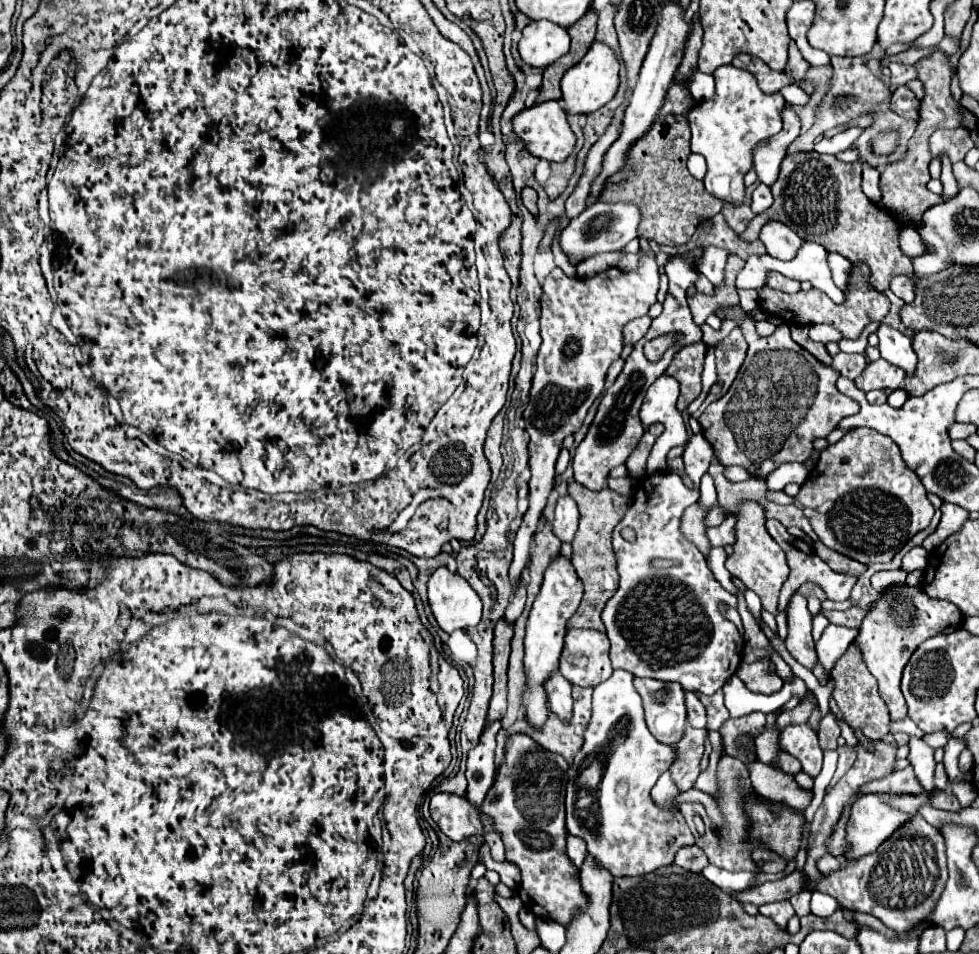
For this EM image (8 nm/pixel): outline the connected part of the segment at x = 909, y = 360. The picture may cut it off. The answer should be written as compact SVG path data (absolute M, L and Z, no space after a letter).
M881 325L877 329L877 335L879 335L881 357L885 361L889 361L891 365L901 367L907 377L913 375L917 369L917 355L913 351L911 339L905 337L903 333L899 333L897 329L887 327L887 325Z

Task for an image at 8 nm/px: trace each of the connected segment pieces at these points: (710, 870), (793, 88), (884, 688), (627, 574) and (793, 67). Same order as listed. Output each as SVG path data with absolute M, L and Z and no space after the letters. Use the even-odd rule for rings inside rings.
M707 865L703 869L703 877L709 879L713 885L717 885L719 889L723 889L725 893L739 893L745 887L749 887L751 879L753 879L753 871L741 871L741 873L731 873L725 869L719 869L715 865Z
M795 83L791 85L785 85L783 89L779 89L779 93L785 97L787 103L793 103L793 105L805 105L807 103L807 95L801 87L797 87Z
M897 585L895 589L889 589L883 593L867 611L859 633L855 637L855 645L859 647L867 669L877 677L879 681L879 695L887 703L891 721L903 721L907 717L907 703L899 689L901 685L901 673L907 665L913 651L929 637L945 631L955 631L963 625L963 613L957 605L947 603L943 599L929 597L921 585Z
M697 433L687 443L683 453L685 475L693 481L693 489L689 489L683 483L683 477L679 477L677 473L649 475L639 481L633 507L627 511L625 519L622 519L613 531L613 551L617 557L617 573L621 579L619 579L619 589L613 593L613 597L609 599L601 615L607 627L607 637L611 641L609 657L613 669L625 669L635 677L677 681L685 691L695 691L705 695L713 695L737 671L741 661L741 649L743 649L743 621L737 613L735 595L721 589L721 585L711 577L703 553L693 543L683 539L683 535L679 533L679 519L685 507L697 501L699 481L703 473L707 473L711 457L713 457L713 447L709 447L709 441L703 437L703 433ZM651 559L667 559L667 561L675 561L675 565L665 569L653 569L649 565ZM719 601L729 605L727 613L717 611Z
M793 41L789 45L789 63L785 67L785 73L793 79L793 81L803 81L807 75L809 63L805 63L805 59L801 59L801 53L797 51L797 47L793 47Z

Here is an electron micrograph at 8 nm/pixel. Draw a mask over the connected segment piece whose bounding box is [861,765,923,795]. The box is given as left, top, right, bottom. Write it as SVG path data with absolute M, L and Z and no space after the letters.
M905 767L905 769L899 769L899 771L893 771L877 781L871 781L867 783L861 793L911 793L911 795L917 795L917 793L923 793L923 787L919 783L919 779L915 777L915 771L913 767Z

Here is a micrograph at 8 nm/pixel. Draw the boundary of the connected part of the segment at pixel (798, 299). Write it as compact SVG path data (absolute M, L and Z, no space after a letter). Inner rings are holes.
M855 263L851 267L851 275L849 275L849 285L845 291L845 303L837 305L833 303L829 297L819 289L811 288L811 291L799 291L799 293L781 293L781 291L771 289L764 286L757 289L759 295L759 307L771 317L777 315L783 319L783 323L787 325L815 325L815 323L827 323L831 327L835 327L843 337L847 339L859 339L859 335L863 333L863 329L871 323L871 321L881 321L891 303L887 299L885 293L877 291L871 283L869 283L869 267L865 263ZM785 309L793 315L787 315Z

